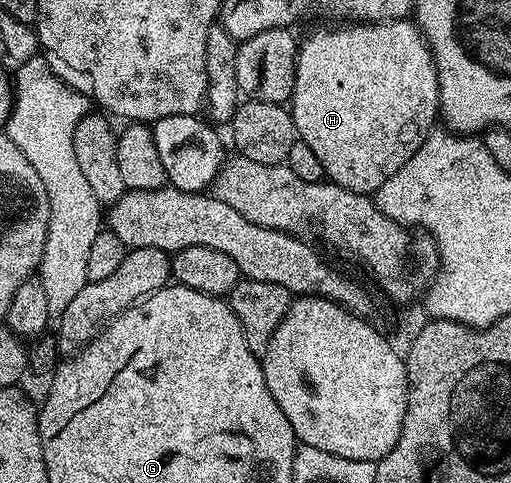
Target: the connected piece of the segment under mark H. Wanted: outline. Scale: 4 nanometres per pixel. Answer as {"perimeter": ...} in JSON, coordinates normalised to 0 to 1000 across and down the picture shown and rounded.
{"perimeter":[[[796,37],[759,41],[753,50],[695,46],[685,54],[648,56],[656,58],[644,60],[642,66],[616,66],[595,91],[591,85],[583,93],[577,126],[577,184],[566,209],[566,230],[577,255],[583,288],[597,302],[605,302],[605,311],[613,311],[613,319],[620,319],[620,329],[632,346],[632,362],[646,379],[667,385],[685,398],[730,402],[740,389],[753,385],[753,377],[761,377],[761,369],[769,369],[769,360],[777,360],[777,352],[785,352],[785,344],[793,344],[793,335],[800,335],[800,327],[808,327],[808,319],[816,319],[824,294],[832,294],[832,286],[853,263],[861,230],[859,164],[855,161],[855,143],[851,143],[851,124],[843,116],[836,85],[828,79],[828,68]]]}

